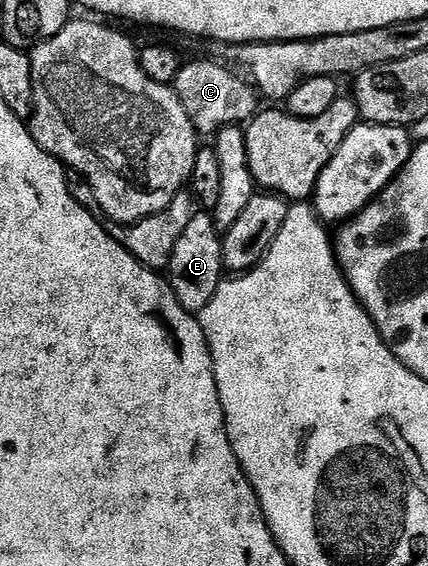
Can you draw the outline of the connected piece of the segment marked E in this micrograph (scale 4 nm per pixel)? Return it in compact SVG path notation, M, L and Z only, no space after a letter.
M206 210L195 211L192 222L188 222L184 234L180 234L176 250L172 250L168 279L170 289L184 310L197 314L204 310L204 306L208 306L208 302L212 302L212 294L216 294L218 285L224 279L222 238L223 233L214 225L213 215Z

